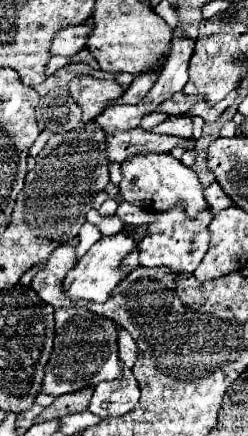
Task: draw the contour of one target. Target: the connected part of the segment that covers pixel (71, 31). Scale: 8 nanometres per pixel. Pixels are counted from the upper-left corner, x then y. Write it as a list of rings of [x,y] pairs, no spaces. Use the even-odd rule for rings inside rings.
[[[90,23],[68,27],[56,33],[56,41],[52,41],[52,55],[76,55],[86,47],[86,39],[92,31]]]

